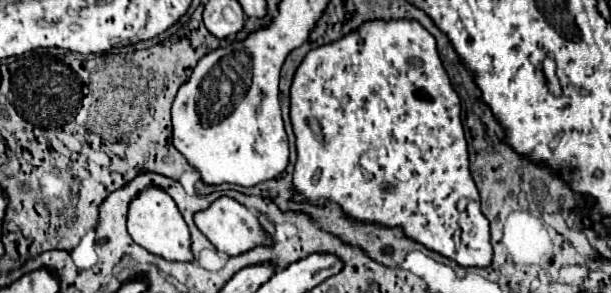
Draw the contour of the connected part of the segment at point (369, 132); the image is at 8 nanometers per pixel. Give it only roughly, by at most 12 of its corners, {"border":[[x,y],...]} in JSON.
{"border":[[417,20],[291,82],[297,200],[491,264],[459,96]]}

